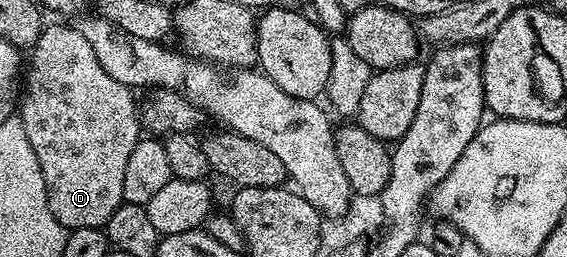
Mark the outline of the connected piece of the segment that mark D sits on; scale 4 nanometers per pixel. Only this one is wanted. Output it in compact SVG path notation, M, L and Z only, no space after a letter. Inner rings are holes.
M55 23L44 26L43 31L39 35L39 40L36 41L34 47L30 48L29 55L31 55L31 68L26 68L25 71L25 94L21 99L21 106L17 111L17 118L25 125L25 137L29 137L29 145L33 145L33 153L37 153L37 161L41 165L41 173L45 177L45 185L47 186L47 200L49 201L49 209L53 209L53 217L57 217L57 221L61 221L61 225L68 229L77 227L102 227L106 228L109 217L113 217L113 213L123 203L123 190L125 189L125 165L129 162L129 153L133 153L133 149L138 145L141 138L141 111L137 106L137 99L135 103L136 92L132 88L121 85L121 81L115 81L113 77L109 77L109 73L101 67L101 61L97 61L97 53L93 53L93 45L89 45L89 41L79 32L78 26L71 25L66 27L63 23Z

